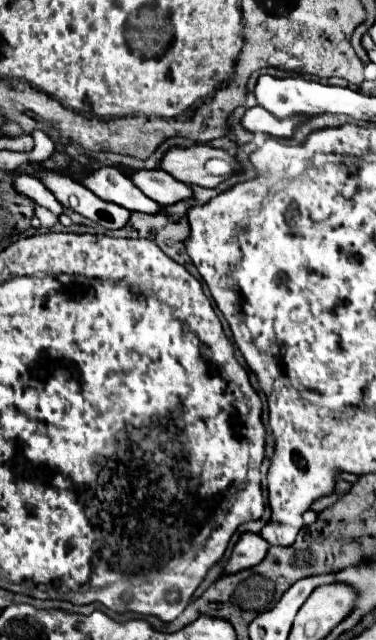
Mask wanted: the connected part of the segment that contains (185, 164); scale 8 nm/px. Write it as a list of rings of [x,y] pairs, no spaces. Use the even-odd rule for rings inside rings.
[[[206,144],[200,146],[192,146],[192,148],[174,148],[170,150],[164,160],[162,160],[162,170],[166,170],[168,174],[172,174],[176,180],[184,182],[184,184],[196,184],[202,188],[216,188],[220,182],[228,180],[230,176],[214,176],[210,172],[204,170],[204,164],[210,158],[222,158],[222,160],[236,160],[234,154],[226,152],[226,150],[218,150]]]

